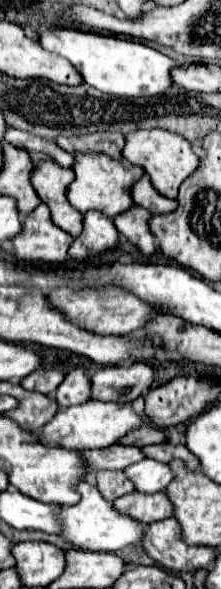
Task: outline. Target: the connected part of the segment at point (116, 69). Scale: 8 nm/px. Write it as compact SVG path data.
M41 29L39 37L43 49L53 51L61 57L65 57L85 79L87 85L109 93L117 97L155 97L165 93L171 85L171 69L175 69L175 61L157 49L151 49L137 41L117 39L117 37L105 37L105 35L93 35L83 33L75 29Z

